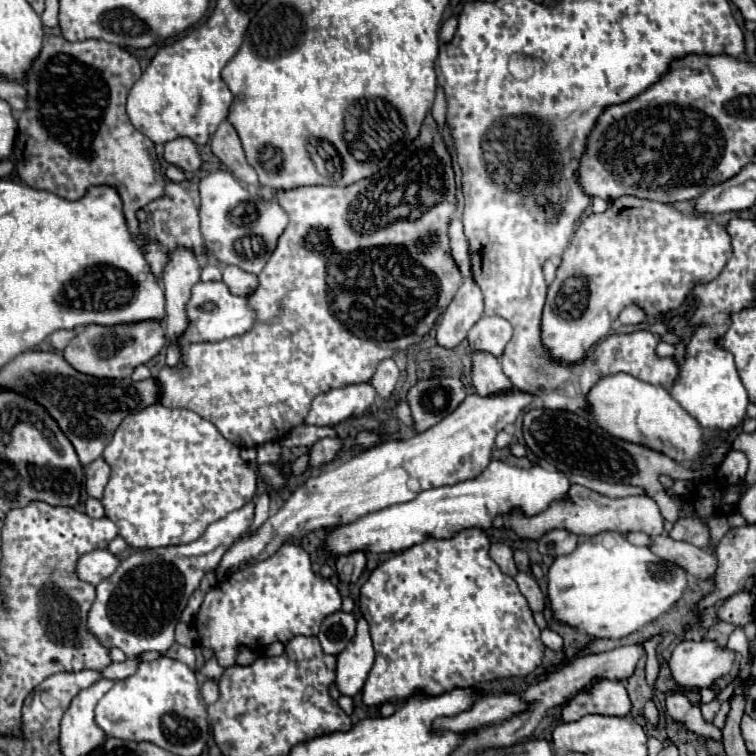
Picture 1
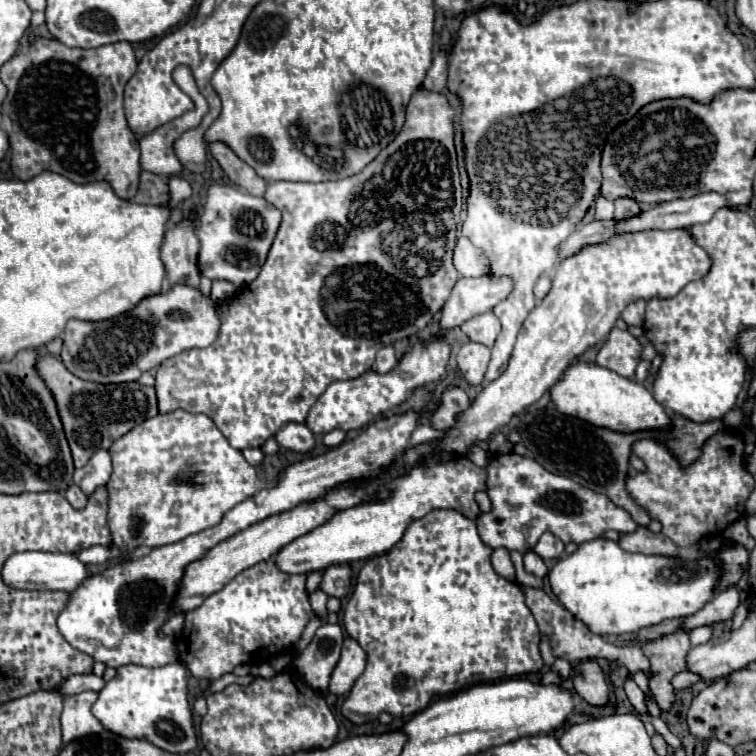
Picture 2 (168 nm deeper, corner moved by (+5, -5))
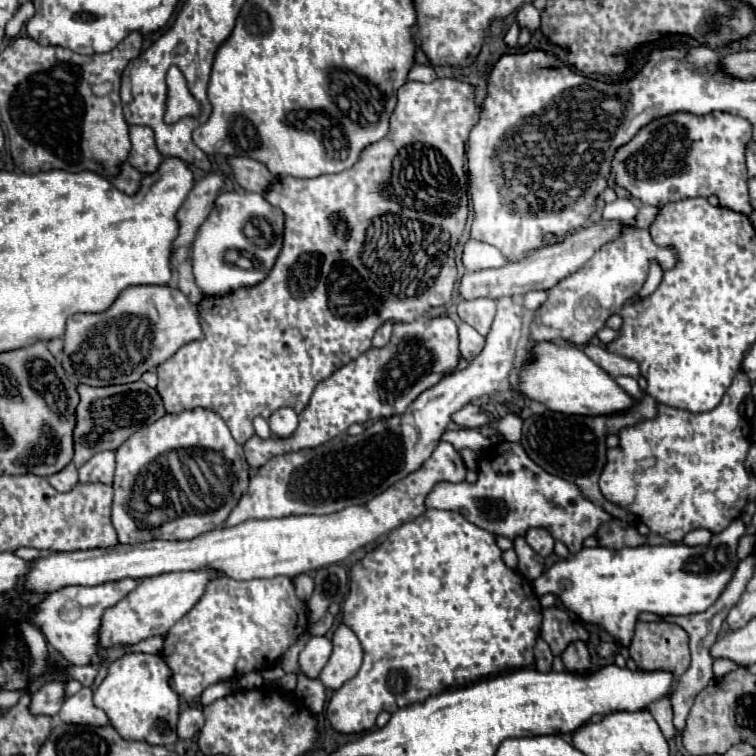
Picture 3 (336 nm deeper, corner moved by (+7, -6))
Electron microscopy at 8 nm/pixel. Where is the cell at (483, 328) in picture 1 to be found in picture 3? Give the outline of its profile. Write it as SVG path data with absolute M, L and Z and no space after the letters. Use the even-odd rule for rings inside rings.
M488 297L470 299L470 301L462 299L458 303L458 315L462 321L474 325L474 329L478 329L478 333L488 335L492 319L496 315L496 301L492 301Z

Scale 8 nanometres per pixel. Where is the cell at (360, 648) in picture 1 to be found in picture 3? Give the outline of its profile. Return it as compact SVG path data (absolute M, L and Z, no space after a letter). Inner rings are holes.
M344 623L338 625L332 637L332 655L328 663L324 665L318 679L328 689L338 689L342 683L346 683L350 677L358 673L362 665L362 647L358 637L352 629L348 629Z

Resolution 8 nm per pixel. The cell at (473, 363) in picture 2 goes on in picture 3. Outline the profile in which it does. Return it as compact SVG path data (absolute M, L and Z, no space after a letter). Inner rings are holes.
M464 321L458 325L458 333L460 333L460 355L466 361L472 361L484 349L486 337L482 337L472 325Z

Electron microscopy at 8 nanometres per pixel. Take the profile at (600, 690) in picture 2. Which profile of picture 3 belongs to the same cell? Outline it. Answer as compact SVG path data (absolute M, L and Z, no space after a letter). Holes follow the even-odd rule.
M574 641L574 643L570 643L560 657L562 657L564 667L566 667L568 671L586 673L586 671L590 669L590 653L588 653L588 647L586 647L584 641Z

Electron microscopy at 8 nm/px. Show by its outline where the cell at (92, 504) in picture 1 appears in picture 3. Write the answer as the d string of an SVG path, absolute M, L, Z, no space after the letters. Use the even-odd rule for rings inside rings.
M68 463L62 471L58 471L54 475L48 475L46 479L48 479L48 483L54 489L58 489L58 491L70 491L76 485L76 481L78 481L78 469L76 469L74 463Z

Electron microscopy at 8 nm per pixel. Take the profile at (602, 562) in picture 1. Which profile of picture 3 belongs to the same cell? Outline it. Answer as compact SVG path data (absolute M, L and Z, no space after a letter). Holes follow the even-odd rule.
M736 519L728 529L716 533L708 545L640 545L618 551L590 547L578 551L572 559L556 561L536 581L538 597L552 593L566 609L582 621L602 625L622 647L628 647L634 635L636 617L644 611L656 615L692 615L706 611L732 579L738 557L738 539L746 527Z

